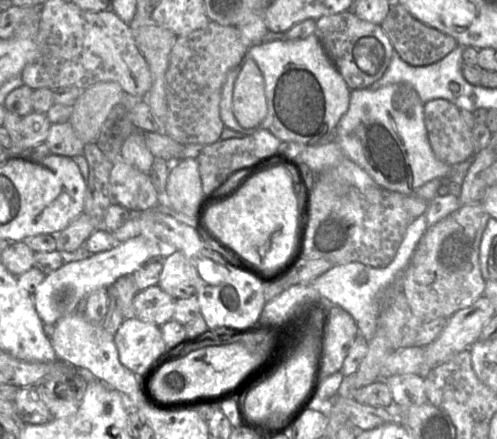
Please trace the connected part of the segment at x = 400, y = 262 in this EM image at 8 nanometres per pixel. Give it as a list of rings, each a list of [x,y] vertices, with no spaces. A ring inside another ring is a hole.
[[[426,213],[415,218],[407,227],[394,259],[385,268],[375,268],[360,262],[334,265],[311,283],[302,283],[301,285],[311,285],[329,304],[339,306],[347,311],[355,320],[359,333],[370,342],[377,334],[378,317],[380,314],[380,293],[407,267],[414,250],[427,228]]]

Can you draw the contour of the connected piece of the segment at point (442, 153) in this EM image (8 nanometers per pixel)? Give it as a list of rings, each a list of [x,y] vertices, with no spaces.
[[[433,99],[424,103],[423,110],[429,143],[439,160],[454,166],[474,156],[472,129],[464,123],[460,109],[455,104],[446,99]]]

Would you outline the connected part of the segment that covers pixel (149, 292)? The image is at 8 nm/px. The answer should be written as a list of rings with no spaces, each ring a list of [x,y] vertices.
[[[159,285],[139,291],[132,304],[132,316],[156,326],[162,326],[173,319],[176,300]]]

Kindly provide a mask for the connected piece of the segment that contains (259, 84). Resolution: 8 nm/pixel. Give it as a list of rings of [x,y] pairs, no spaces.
[[[244,59],[239,69],[233,88],[233,113],[243,128],[254,128],[268,113],[264,78],[251,59]]]

